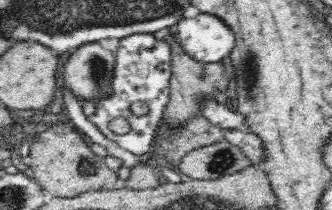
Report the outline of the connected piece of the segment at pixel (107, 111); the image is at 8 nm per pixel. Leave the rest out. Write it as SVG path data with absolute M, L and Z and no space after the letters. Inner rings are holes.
M136 32L130 36L121 38L118 42L115 55L116 64L110 79L110 94L100 100L84 100L78 98L78 102L87 119L109 140L114 140L124 150L141 156L150 152L153 137L162 119L162 112L168 104L169 82L172 76L172 51L166 38L158 39L152 32ZM142 100L148 105L149 111L142 116L130 113L130 104ZM114 118L126 118L130 125L130 131L118 135L108 126Z

